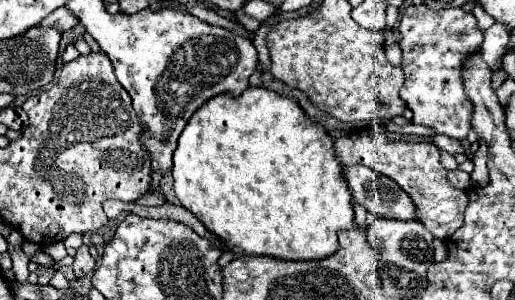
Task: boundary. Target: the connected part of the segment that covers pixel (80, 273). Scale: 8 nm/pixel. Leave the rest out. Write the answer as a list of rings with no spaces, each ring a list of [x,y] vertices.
[[[82,246],[82,248],[76,252],[76,258],[74,258],[72,268],[74,268],[76,278],[86,278],[86,276],[90,276],[90,274],[96,270],[96,260],[90,256],[88,246]]]

